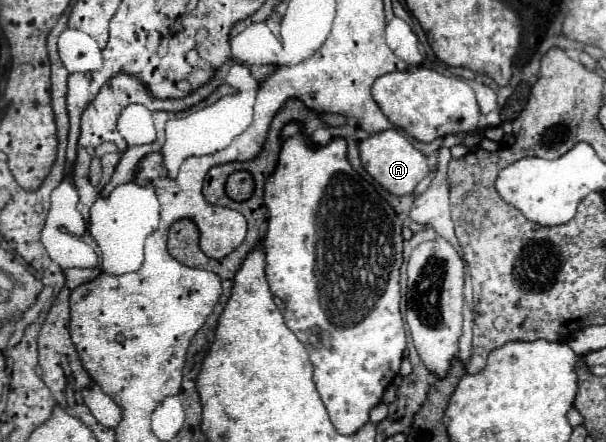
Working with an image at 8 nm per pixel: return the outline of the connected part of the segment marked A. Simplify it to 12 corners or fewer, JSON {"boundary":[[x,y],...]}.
{"boundary":[[398,129],[360,143],[360,159],[392,195],[410,195],[428,159]]}

